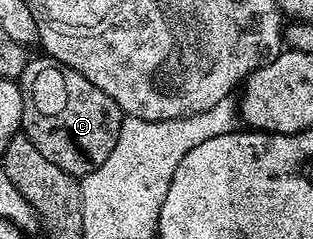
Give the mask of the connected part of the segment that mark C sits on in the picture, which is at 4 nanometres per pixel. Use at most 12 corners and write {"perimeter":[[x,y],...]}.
{"perimeter":[[46,55],[17,79],[22,132],[81,179],[113,151],[124,114]]}

